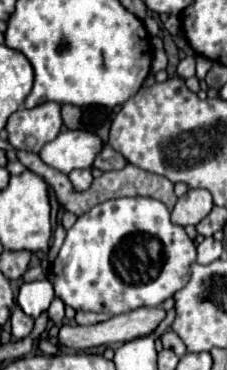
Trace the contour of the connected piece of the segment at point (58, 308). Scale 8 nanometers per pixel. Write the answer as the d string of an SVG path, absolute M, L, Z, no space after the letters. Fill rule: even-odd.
M55 298L55 300L51 302L47 314L49 314L49 318L51 318L55 324L61 324L63 318L65 318L65 304L63 304L63 300L61 300L61 298Z

